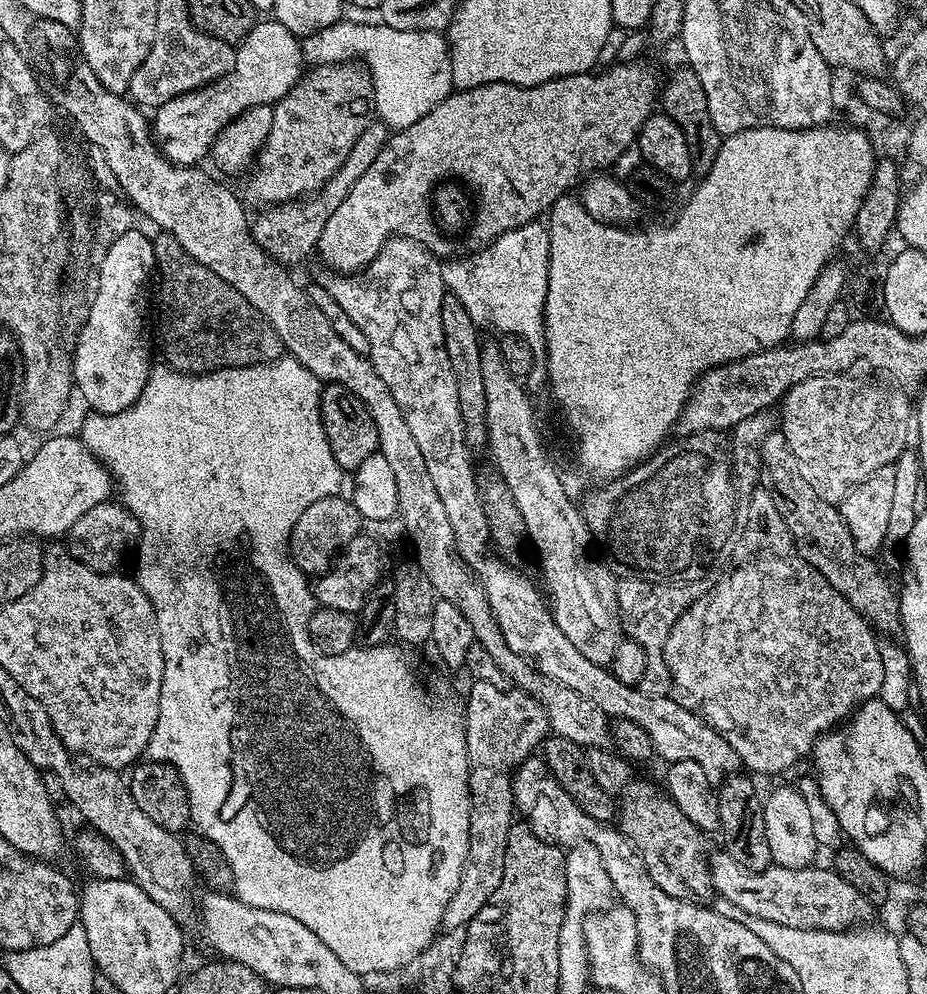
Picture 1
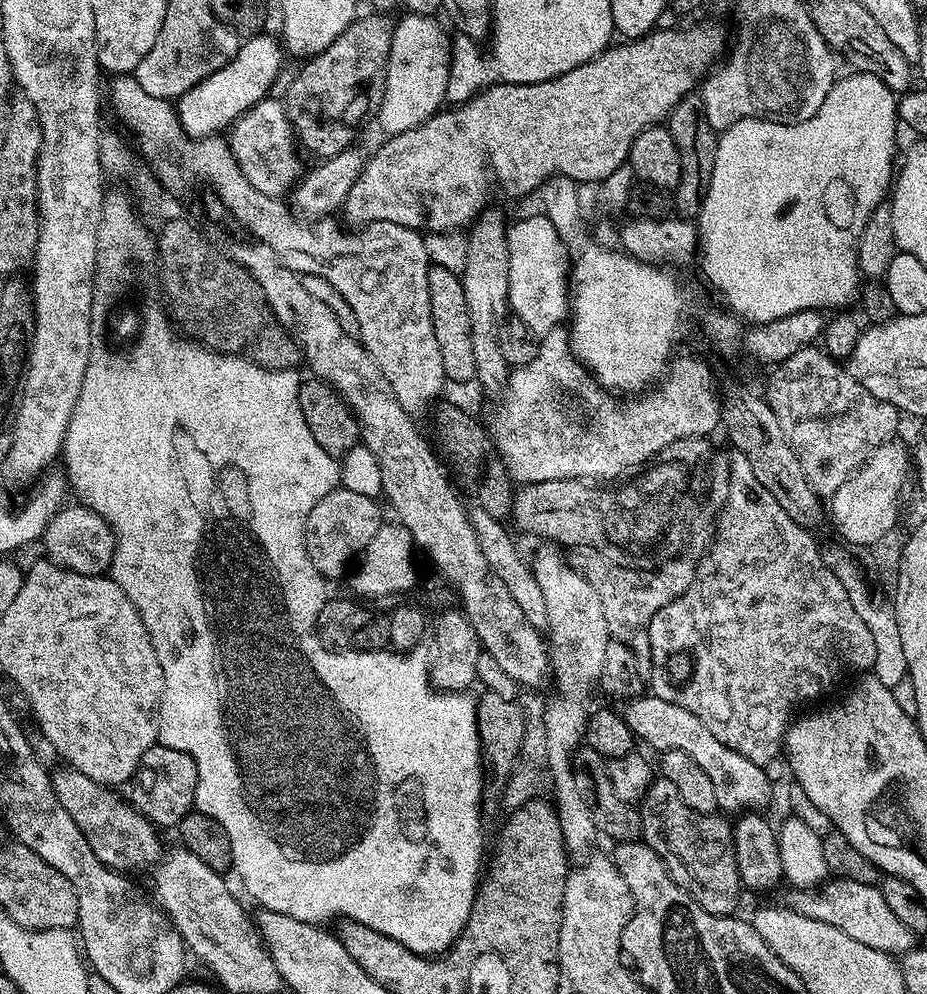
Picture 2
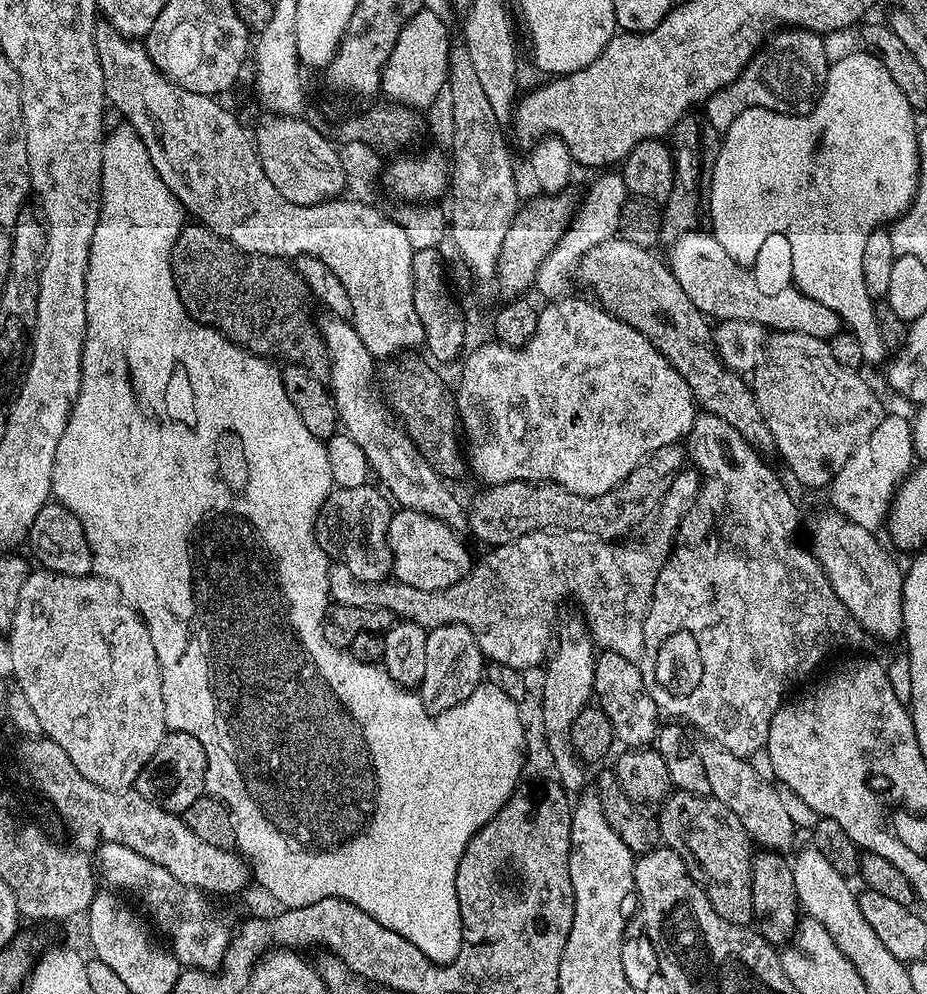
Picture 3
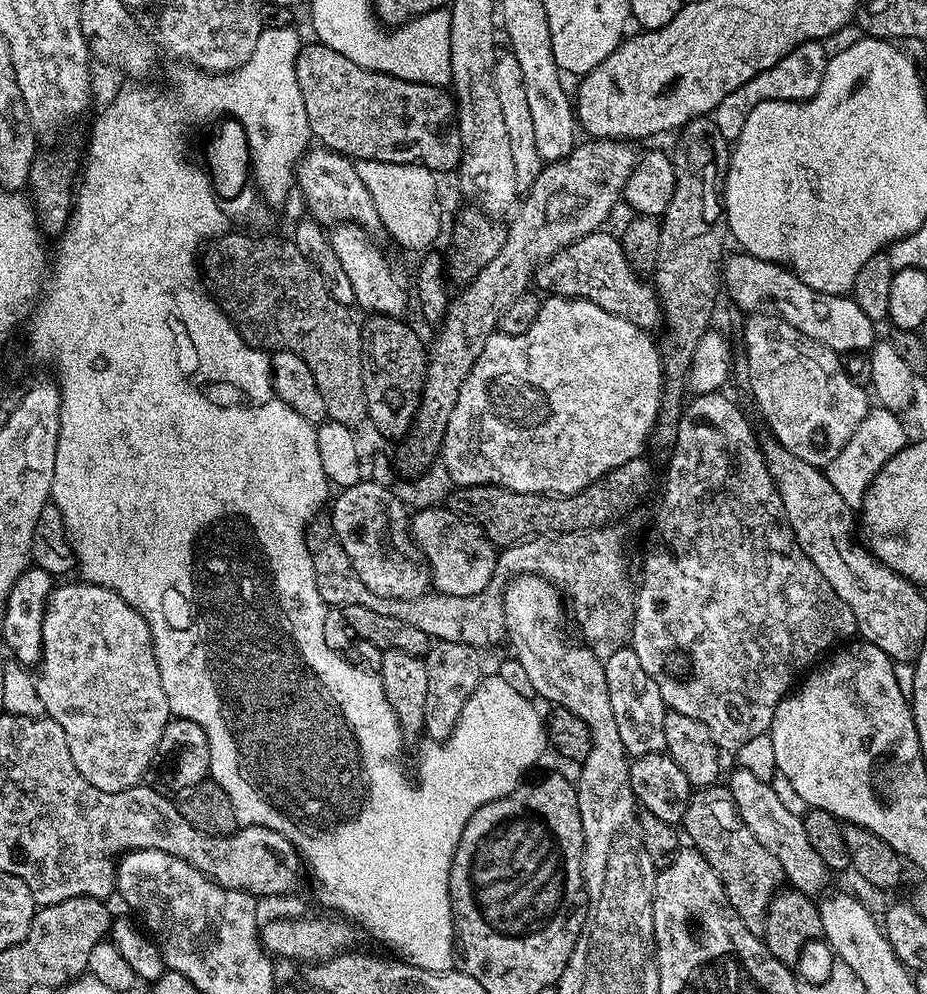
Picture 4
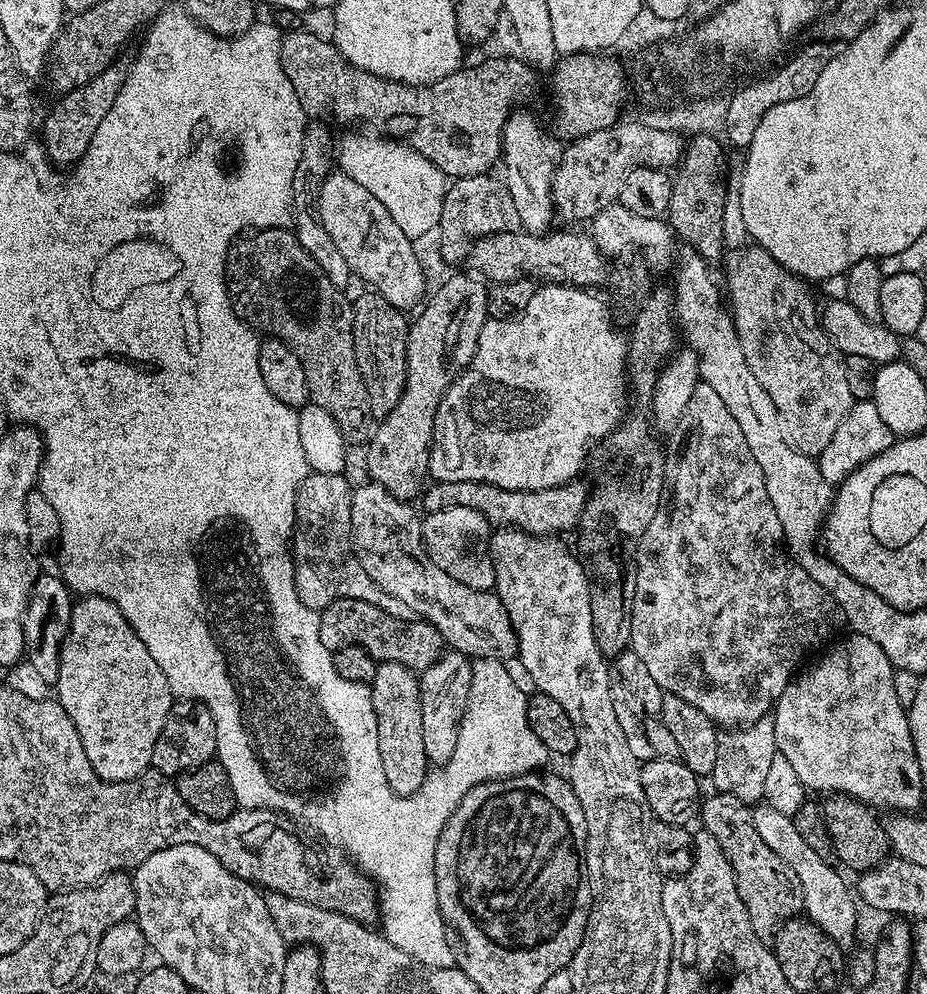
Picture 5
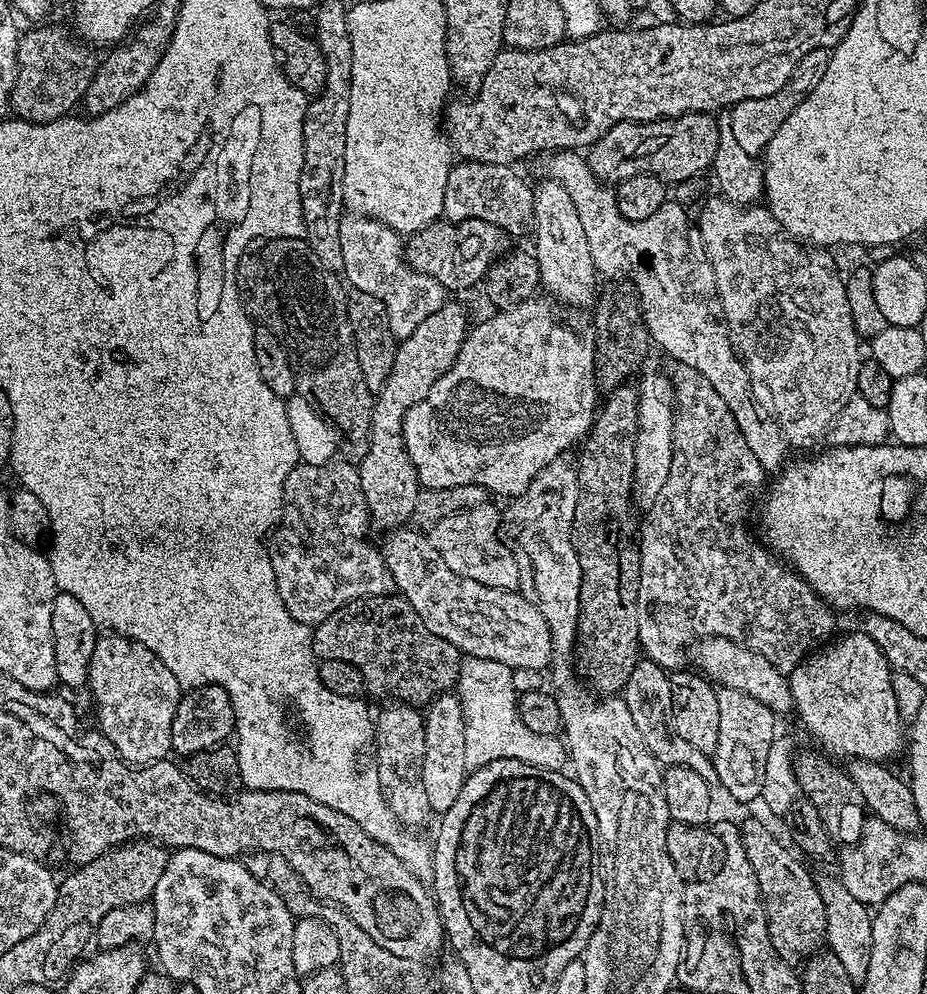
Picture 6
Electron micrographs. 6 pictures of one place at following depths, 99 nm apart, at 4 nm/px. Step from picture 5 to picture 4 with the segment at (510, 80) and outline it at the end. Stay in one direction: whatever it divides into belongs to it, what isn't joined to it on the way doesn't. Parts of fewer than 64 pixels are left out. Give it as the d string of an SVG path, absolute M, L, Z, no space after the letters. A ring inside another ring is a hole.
M319 42L305 43L296 59L298 90L306 102L306 118L315 137L323 147L340 152L353 161L377 160L387 164L420 164L443 174L460 163L462 138L456 125L456 101L451 91L435 84L419 84L413 80L399 80L385 72L375 72L350 62L346 54L338 54Z

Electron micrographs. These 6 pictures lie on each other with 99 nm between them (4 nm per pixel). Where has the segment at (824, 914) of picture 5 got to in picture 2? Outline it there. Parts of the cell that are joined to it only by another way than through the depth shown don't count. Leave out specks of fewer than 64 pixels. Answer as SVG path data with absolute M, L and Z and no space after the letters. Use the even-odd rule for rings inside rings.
M651 694L640 696L622 708L622 715L630 730L636 733L641 741L656 748L657 753L668 751L670 748L680 748L698 766L702 766L705 774L710 774L710 783L714 785L714 794L718 798L718 809L725 813L740 814L745 810L764 810L768 799L772 796L774 784L767 780L761 765L750 762L738 750L718 742L710 730L690 710L682 710L682 706L674 706L662 698Z

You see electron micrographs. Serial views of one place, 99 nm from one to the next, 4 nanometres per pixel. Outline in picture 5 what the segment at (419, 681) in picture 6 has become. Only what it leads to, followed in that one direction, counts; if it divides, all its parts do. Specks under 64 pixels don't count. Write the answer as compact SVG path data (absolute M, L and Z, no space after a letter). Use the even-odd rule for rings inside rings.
M336 600L329 608L325 608L320 612L320 641L322 642L322 646L326 646L331 653L338 651L340 648L357 644L365 648L378 662L396 662L419 674L430 666L434 666L434 662L446 650L442 634L438 634L435 628L429 626L427 623L424 624L410 626L411 624L400 620L397 615L382 610L370 602Z

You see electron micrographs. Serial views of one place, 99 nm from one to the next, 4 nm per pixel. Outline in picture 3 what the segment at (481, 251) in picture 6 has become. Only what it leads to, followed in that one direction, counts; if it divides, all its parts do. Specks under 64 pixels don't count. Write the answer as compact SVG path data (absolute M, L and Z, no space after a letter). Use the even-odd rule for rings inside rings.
M611 238L598 243L593 249L582 254L576 275L595 297L601 308L611 316L617 316L623 324L629 324L648 339L654 347L665 356L682 374L682 378L692 391L692 397L704 412L713 412L726 422L730 422L747 440L753 448L761 453L773 451L770 426L766 426L762 410L758 406L755 394L752 393L751 383L741 373L730 370L722 362L720 353L716 350L716 342L712 339L713 325L709 317L690 302L686 290L678 286L678 278L674 278L671 268L663 259L656 257L657 253L650 248L643 248L634 242L623 238Z

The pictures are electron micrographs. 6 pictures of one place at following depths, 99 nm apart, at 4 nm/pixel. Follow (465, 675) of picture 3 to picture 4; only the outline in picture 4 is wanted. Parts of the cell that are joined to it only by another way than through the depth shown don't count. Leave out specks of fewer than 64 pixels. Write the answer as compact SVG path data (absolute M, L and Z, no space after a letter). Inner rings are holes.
M436 640L429 647L426 655L423 657L426 666L426 714L424 715L423 735L428 735L427 739L432 742L444 740L452 731L462 714L462 706L474 694L474 690L479 686L482 679L480 672L481 653L477 649L471 648L469 644L462 642L446 642L445 640Z

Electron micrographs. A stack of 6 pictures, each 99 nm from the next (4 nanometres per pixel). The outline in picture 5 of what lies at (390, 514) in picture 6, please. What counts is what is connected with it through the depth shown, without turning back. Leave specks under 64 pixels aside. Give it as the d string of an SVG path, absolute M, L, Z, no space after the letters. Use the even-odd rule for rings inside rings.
M467 275L450 277L433 296L431 293L427 297L426 303L415 313L415 315L417 314L416 320L414 316L408 329L408 341L406 342L404 393L402 398L398 398L398 406L394 406L394 410L390 410L386 419L375 425L366 445L368 472L372 475L369 477L375 483L383 486L394 498L405 502L415 501L415 496L417 499L421 495L422 489L429 479L428 450L432 447L436 411L446 390L450 390L450 386L462 375L465 366L474 358L474 354L478 350L478 334L482 334L482 326L490 318L488 315L489 289L486 287L485 281L475 275Z

